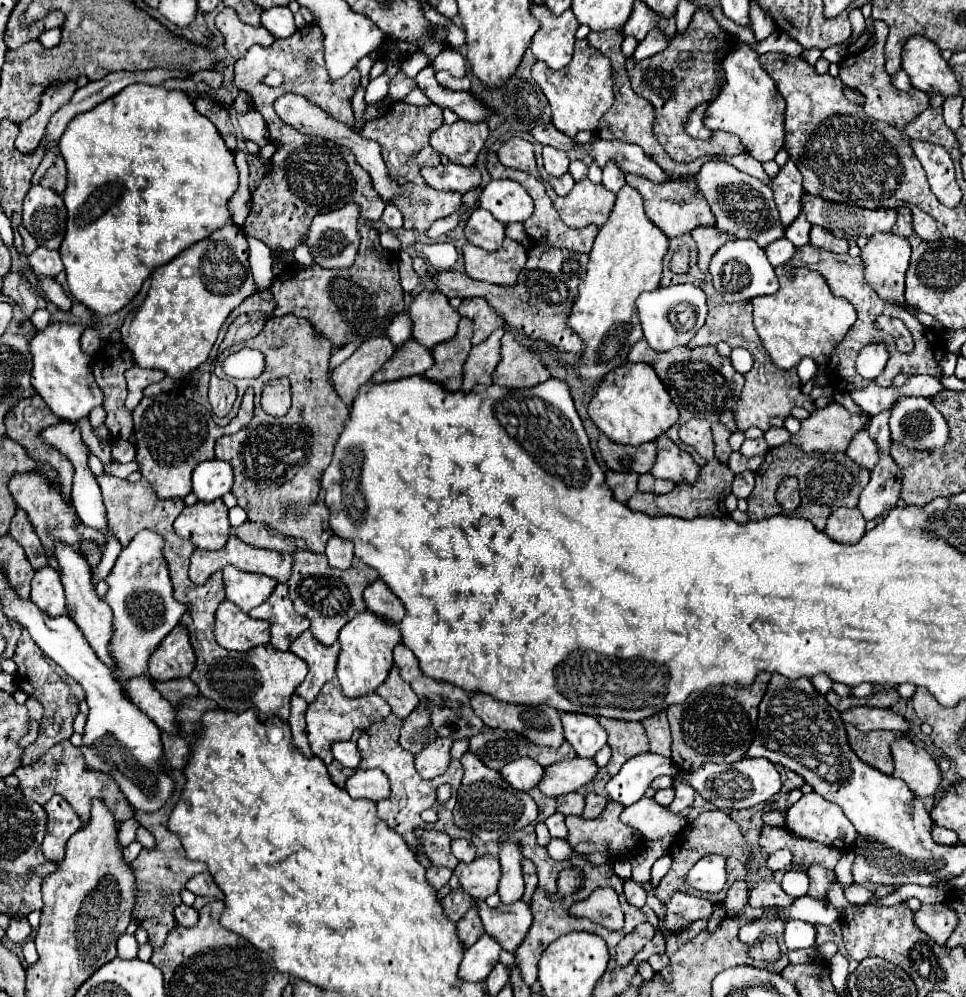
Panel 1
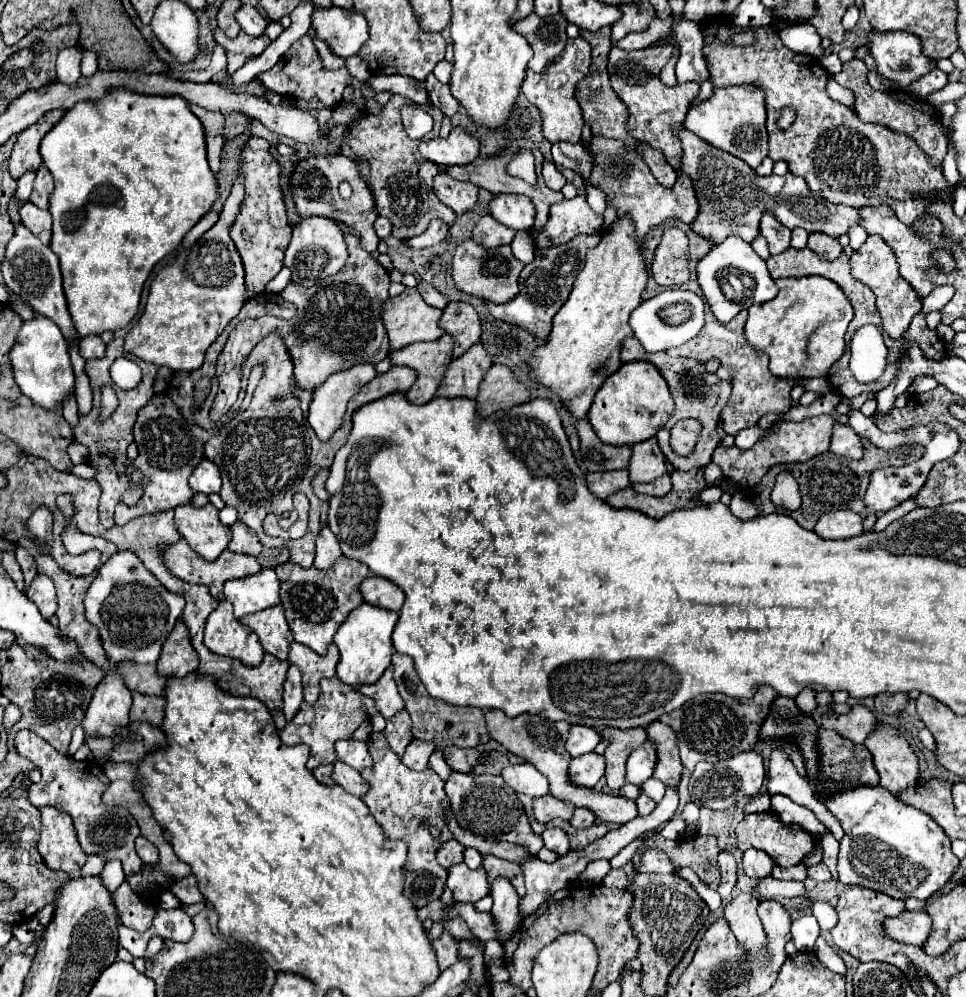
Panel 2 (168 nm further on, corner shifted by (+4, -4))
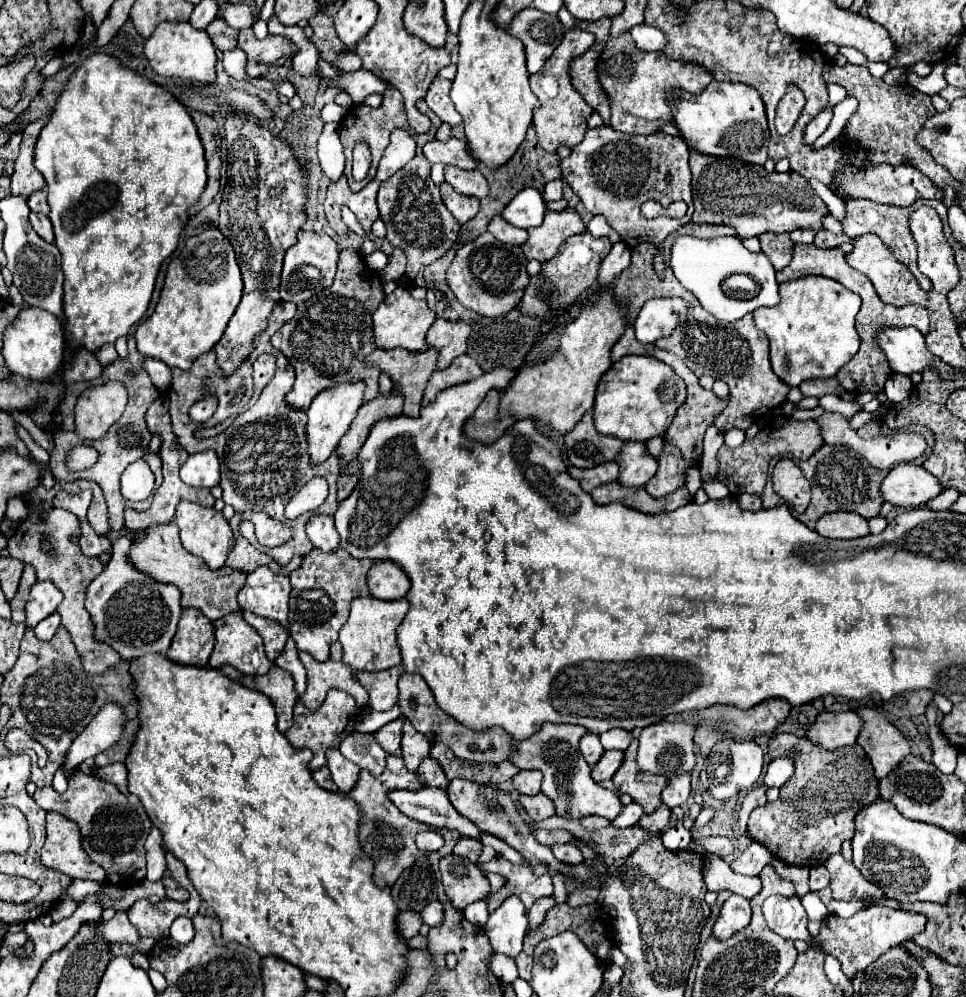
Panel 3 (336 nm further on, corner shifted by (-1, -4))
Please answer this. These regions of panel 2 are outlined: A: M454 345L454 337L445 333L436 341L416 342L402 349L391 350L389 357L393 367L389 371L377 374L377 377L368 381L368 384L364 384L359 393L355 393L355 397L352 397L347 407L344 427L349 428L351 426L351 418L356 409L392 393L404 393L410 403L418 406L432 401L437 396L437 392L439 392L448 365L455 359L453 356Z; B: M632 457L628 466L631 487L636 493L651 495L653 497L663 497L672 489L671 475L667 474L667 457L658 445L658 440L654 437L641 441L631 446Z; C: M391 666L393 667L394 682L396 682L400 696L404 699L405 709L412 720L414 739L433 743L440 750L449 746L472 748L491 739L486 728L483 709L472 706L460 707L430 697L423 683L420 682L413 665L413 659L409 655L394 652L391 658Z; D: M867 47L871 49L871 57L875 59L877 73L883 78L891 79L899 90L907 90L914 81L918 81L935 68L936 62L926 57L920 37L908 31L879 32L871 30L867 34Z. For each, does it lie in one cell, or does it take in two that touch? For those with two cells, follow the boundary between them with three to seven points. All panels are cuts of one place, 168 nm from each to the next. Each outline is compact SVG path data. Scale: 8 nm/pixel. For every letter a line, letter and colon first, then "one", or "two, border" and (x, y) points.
A: two, border (393, 366), (406, 365), (411, 367), (416, 373), (415, 380), (405, 393)
B: two, border (666, 474), (664, 473), (648, 482), (631, 483)
C: one
D: one

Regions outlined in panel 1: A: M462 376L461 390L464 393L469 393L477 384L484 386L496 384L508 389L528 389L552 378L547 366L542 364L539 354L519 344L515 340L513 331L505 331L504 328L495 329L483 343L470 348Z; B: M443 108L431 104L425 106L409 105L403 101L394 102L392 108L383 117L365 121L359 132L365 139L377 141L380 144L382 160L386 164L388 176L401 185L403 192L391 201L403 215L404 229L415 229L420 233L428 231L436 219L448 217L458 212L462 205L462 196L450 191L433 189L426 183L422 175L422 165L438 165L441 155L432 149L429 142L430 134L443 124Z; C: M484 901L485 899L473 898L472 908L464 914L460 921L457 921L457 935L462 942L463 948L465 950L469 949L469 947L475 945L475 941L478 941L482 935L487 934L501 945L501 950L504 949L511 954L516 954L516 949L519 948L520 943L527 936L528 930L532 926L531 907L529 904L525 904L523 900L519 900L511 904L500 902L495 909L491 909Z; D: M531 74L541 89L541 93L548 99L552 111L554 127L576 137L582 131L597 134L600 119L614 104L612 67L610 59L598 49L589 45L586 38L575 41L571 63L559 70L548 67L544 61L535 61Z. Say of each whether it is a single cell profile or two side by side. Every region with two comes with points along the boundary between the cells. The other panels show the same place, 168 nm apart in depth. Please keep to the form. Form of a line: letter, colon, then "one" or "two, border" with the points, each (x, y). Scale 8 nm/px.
A: two, border (505, 331), (500, 340), (499, 361), (490, 374), (492, 383)
B: one
C: two, border (472, 907), (476, 909), (485, 933)
D: one

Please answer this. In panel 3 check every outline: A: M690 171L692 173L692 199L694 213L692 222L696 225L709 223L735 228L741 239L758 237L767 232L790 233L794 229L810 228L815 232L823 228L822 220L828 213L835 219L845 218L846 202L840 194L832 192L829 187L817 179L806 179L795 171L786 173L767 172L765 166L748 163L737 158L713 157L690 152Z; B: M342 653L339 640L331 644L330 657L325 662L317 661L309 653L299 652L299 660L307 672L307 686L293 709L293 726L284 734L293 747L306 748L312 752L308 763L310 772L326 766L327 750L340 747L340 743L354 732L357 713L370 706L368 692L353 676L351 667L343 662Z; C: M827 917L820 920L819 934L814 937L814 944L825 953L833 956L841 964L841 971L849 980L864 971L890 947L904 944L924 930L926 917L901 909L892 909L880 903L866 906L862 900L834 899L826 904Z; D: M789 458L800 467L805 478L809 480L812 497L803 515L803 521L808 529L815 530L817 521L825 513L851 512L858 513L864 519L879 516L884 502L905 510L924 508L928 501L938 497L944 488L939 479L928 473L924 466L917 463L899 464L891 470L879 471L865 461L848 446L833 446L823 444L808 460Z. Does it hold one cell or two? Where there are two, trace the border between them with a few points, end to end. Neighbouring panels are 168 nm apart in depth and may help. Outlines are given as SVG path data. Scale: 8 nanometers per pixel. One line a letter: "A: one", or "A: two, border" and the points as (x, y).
A: two, border (809, 180), (808, 184), (826, 206), (828, 212)
B: two, border (298, 702), (306, 708), (315, 710), (331, 688), (338, 688), (353, 698), (357, 712)
C: two, border (865, 905), (861, 910), (846, 918), (833, 913), (828, 914)
D: two, border (888, 470), (880, 485), (881, 496), (884, 501)

